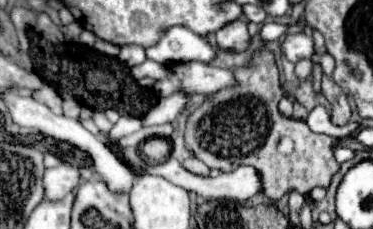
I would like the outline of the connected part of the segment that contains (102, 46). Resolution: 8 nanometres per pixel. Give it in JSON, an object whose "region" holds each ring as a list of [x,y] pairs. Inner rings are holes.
{"region":[[[97,39],[95,45],[93,45],[93,49],[99,51],[99,53],[105,53],[105,55],[119,55],[119,51],[121,51],[119,45],[107,43],[107,41],[103,41],[103,39]]]}

